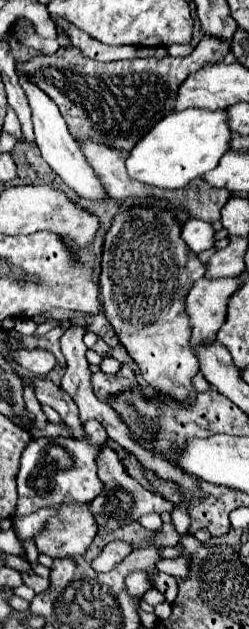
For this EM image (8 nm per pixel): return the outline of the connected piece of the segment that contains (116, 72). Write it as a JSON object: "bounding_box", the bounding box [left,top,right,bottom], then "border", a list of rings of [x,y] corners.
{"bounding_box":[19,35,229,151],"border":[[[205,35],[189,57],[163,59],[127,59],[99,63],[85,59],[77,47],[59,49],[55,55],[39,55],[19,65],[39,89],[43,89],[59,107],[75,139],[89,137],[109,147],[131,151],[159,119],[173,111],[173,101],[183,79],[209,63],[219,63],[229,53],[229,43]]]}

